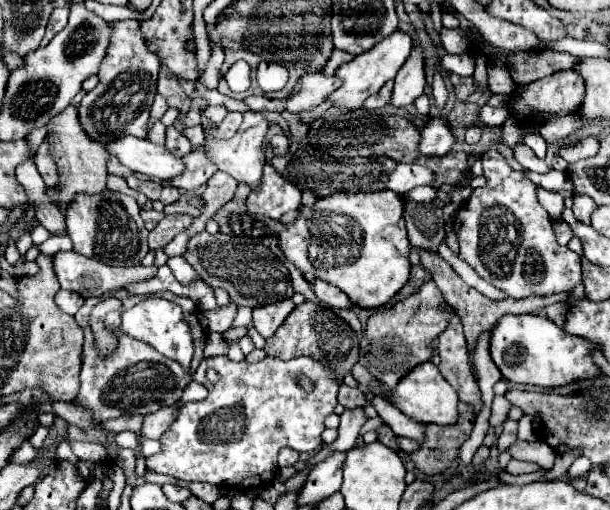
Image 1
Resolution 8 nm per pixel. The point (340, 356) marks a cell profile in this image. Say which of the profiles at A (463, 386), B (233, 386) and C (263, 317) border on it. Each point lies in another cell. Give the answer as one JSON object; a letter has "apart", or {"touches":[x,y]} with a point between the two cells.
{"A":"apart","B":{"touches":[308,356]},"C":{"touches":[282,323]}}

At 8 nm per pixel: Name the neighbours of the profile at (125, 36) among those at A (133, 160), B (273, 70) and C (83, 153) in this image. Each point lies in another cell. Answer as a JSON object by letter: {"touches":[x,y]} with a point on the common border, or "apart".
{"A":{"touches":[125,135]},"B":"apart","C":{"touches":[85,131]}}

